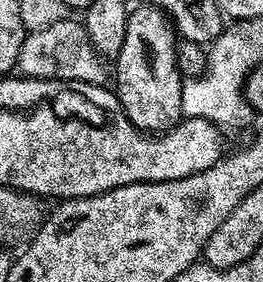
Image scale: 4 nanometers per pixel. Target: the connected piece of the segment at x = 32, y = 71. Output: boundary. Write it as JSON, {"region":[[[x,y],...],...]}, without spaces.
{"region":[[[64,19],[51,23],[41,30],[30,32],[25,38],[21,54],[17,60],[17,69],[30,79],[46,81],[82,81],[92,85],[105,85],[106,58],[97,51],[97,46],[87,35],[80,20]]]}

